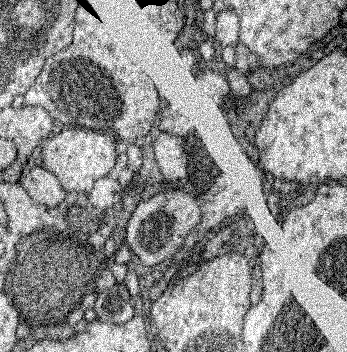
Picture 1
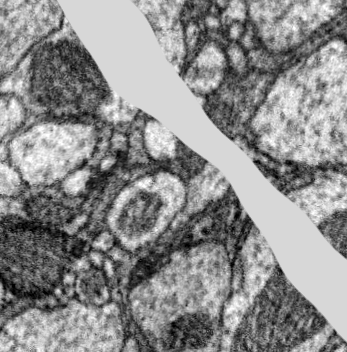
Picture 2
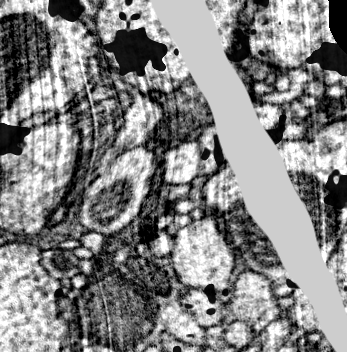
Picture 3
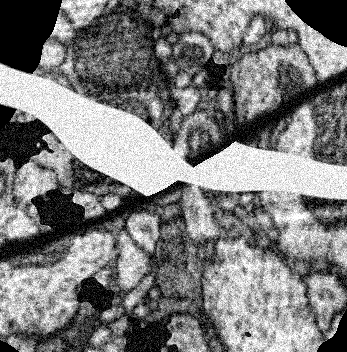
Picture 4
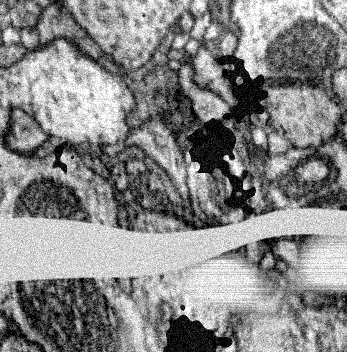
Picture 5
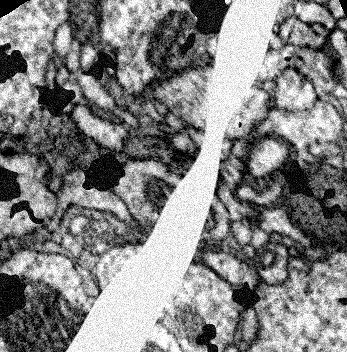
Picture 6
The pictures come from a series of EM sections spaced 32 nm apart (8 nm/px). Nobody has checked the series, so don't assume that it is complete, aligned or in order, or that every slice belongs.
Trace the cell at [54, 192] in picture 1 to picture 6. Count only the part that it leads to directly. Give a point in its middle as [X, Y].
[293, 92]

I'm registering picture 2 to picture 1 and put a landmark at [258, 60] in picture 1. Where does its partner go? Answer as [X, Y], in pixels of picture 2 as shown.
[264, 38]

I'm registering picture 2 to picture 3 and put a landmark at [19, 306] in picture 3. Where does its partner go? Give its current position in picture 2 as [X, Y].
[63, 344]

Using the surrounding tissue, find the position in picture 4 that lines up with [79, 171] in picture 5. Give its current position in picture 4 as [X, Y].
[286, 223]

